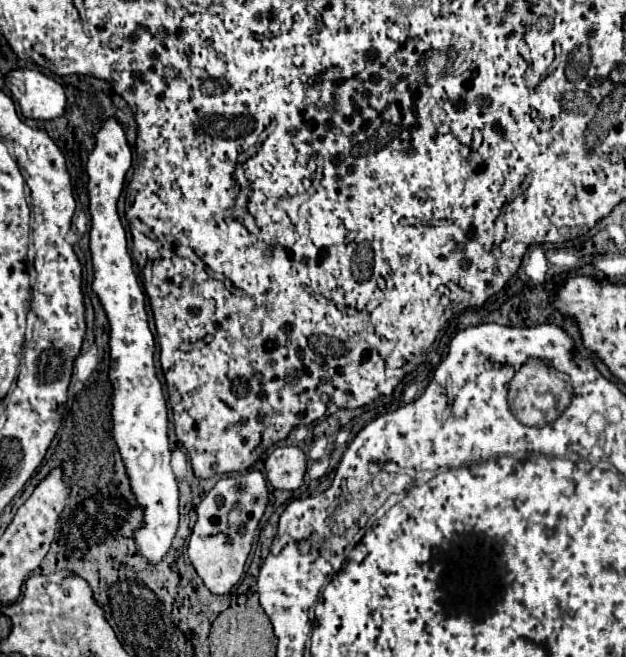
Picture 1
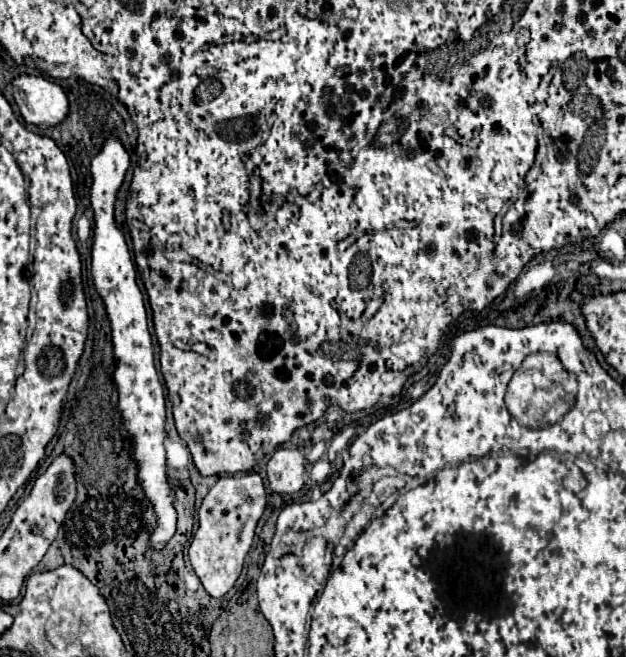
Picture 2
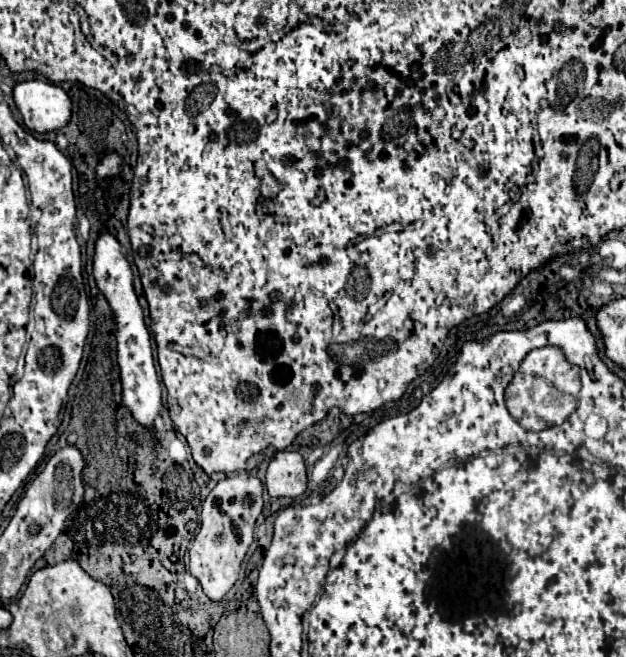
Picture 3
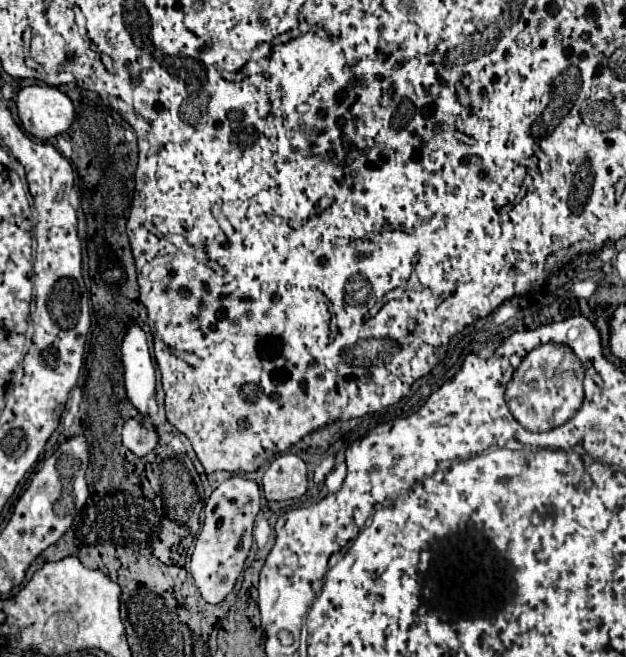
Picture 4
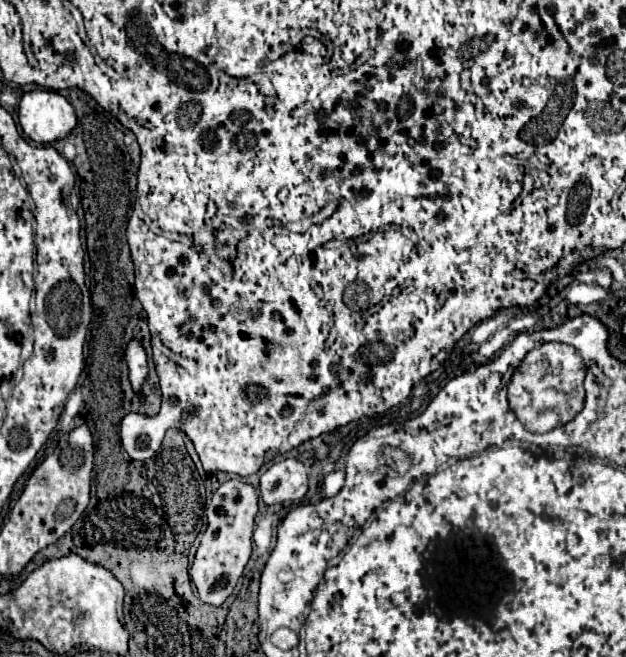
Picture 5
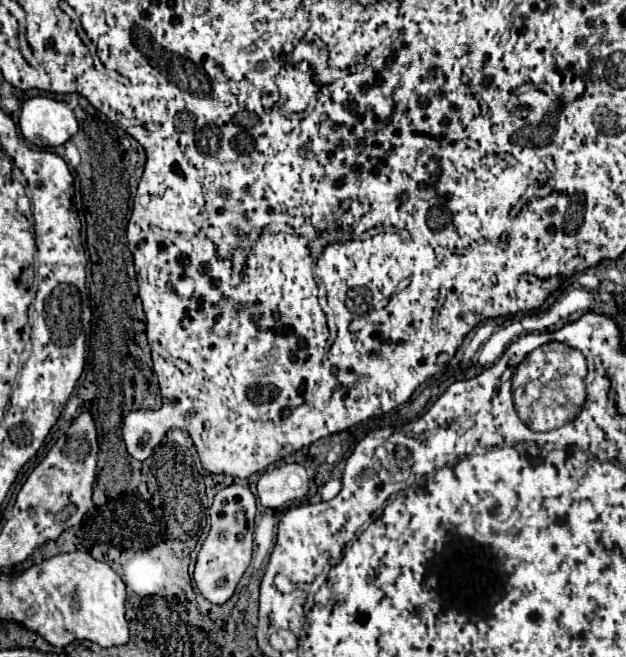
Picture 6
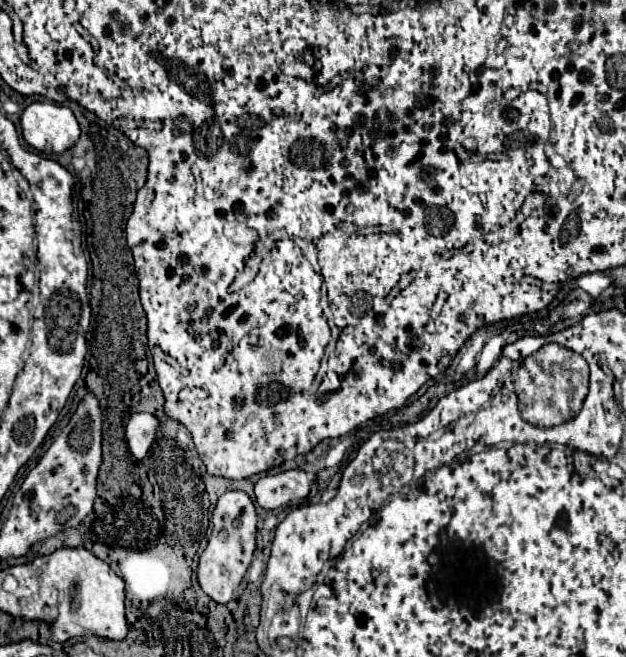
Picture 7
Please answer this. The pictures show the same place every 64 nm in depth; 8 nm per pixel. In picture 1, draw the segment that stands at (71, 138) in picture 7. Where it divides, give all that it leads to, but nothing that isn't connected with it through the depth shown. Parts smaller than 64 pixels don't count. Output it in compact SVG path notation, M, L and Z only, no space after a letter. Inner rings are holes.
M14 68L6 74L6 86L26 118L52 120L64 114L66 94L62 84L40 70Z

